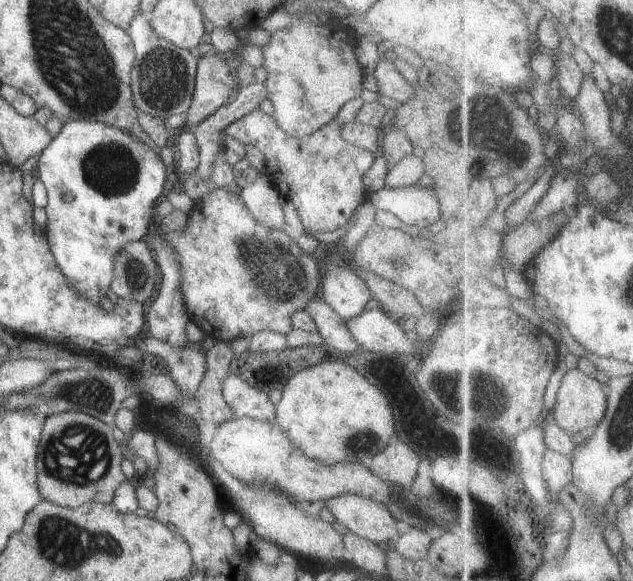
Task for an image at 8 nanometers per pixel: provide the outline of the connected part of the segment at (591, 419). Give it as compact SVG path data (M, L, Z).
M570 370L563 377L557 404L549 415L557 423L561 424L567 432L575 436L587 435L596 430L605 420L609 410L609 393L607 385L601 384L597 378L585 374L583 370Z

